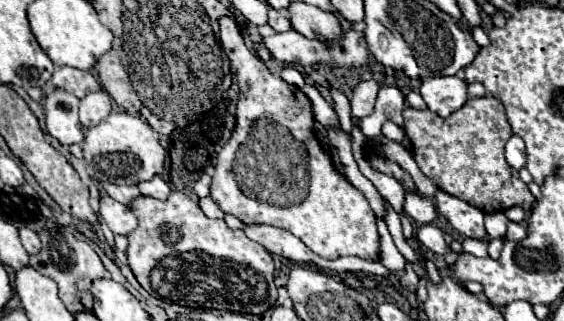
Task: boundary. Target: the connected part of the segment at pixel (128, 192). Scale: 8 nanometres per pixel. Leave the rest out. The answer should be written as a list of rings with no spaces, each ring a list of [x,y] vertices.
[[[102,183],[102,187],[104,187],[104,191],[112,197],[112,199],[116,199],[116,201],[120,201],[120,203],[124,203],[124,205],[128,205],[134,197],[138,197],[140,195],[140,191],[138,191],[138,187],[130,187],[130,185],[124,185],[124,187],[120,187],[120,185],[112,185],[112,183]]]

